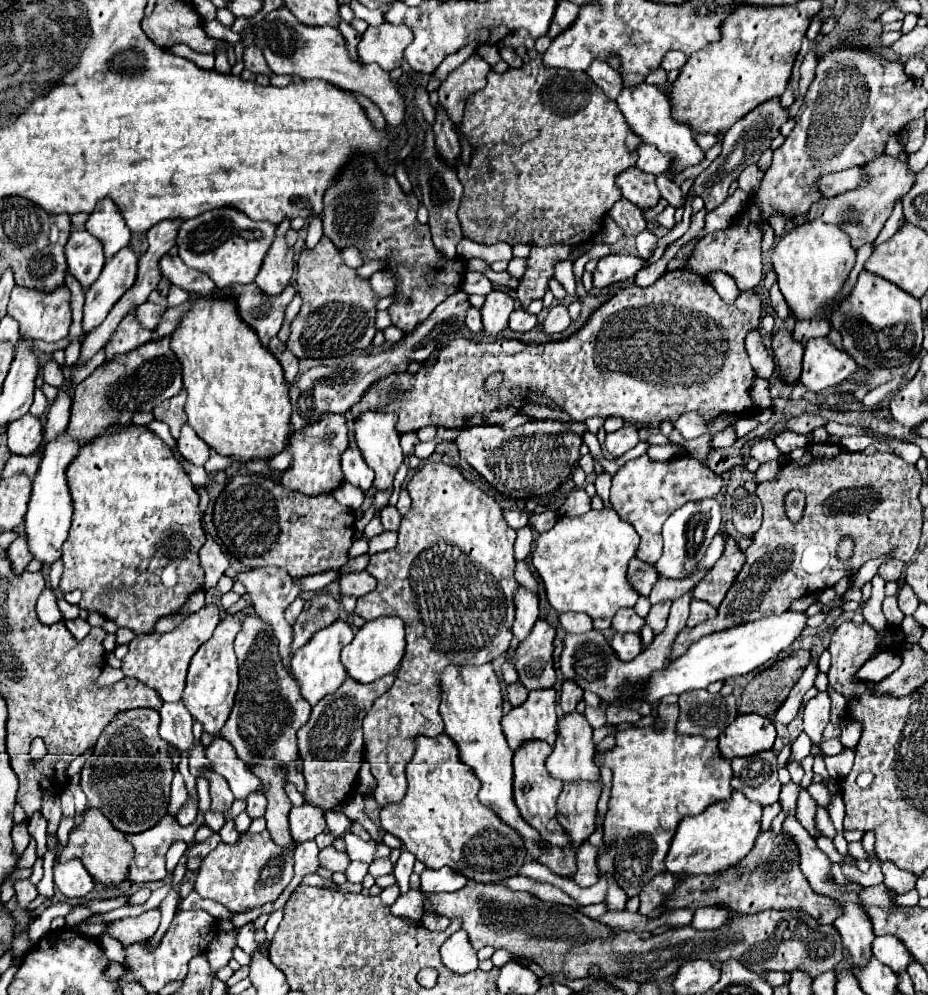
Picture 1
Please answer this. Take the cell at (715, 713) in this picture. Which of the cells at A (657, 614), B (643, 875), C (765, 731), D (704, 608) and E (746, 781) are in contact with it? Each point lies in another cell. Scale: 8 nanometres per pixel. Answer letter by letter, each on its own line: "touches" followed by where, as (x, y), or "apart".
A: apart
B: touches (688, 734)
C: touches (727, 725)
D: apart
E: apart

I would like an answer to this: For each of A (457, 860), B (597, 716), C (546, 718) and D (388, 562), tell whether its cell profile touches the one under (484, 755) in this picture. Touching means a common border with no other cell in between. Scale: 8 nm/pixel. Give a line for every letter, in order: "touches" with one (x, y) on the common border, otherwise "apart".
A: touches (481, 801)
B: apart
C: touches (505, 735)
D: touches (440, 688)

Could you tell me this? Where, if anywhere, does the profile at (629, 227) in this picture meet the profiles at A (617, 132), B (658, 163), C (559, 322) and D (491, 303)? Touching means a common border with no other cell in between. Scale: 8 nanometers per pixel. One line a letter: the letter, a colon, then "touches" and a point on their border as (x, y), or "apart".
A: touches (613, 205)
B: apart
C: apart
D: apart

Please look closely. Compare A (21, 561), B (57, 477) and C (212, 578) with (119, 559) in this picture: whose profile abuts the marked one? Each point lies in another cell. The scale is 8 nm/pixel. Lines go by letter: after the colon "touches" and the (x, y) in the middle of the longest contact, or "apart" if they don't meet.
A: apart
B: touches (72, 501)
C: touches (200, 562)

